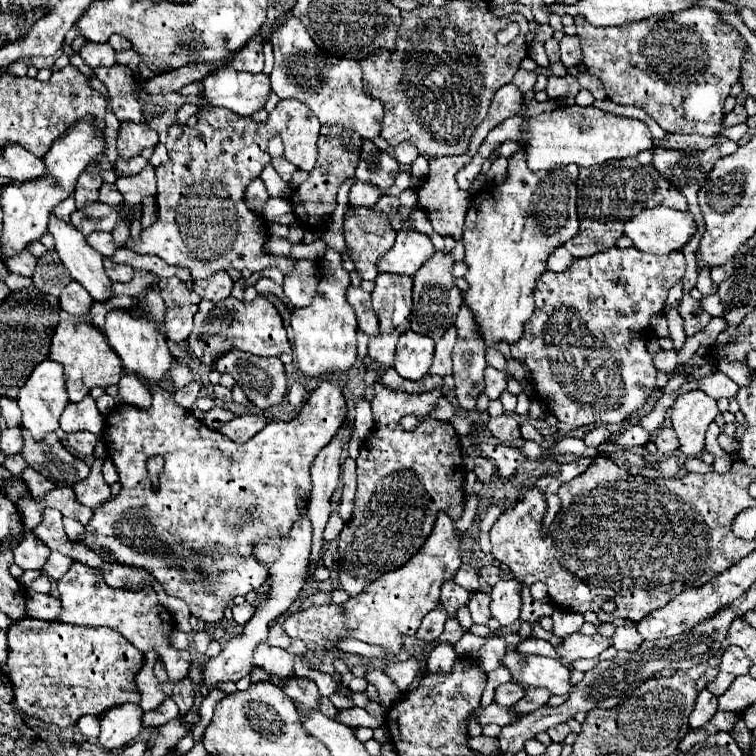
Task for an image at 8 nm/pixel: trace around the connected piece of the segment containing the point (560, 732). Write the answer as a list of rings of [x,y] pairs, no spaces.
[[[559,723],[559,725],[551,727],[551,729],[547,729],[547,733],[551,735],[551,739],[553,739],[553,741],[563,743],[563,739],[571,733],[571,729],[569,729],[569,725],[567,725],[567,723]]]

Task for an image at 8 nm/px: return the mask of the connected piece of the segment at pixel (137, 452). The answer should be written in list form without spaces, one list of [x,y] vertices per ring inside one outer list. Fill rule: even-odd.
[[[321,381],[293,421],[271,421],[245,445],[237,445],[229,441],[229,437],[209,429],[203,421],[197,421],[189,411],[177,407],[169,391],[159,385],[149,387],[153,395],[151,409],[119,405],[105,419],[103,441],[117,467],[121,493],[95,509],[91,521],[85,525],[83,537],[77,541],[97,555],[109,553],[115,563],[147,569],[163,585],[167,595],[187,601],[191,615],[205,623],[217,623],[235,597],[261,589],[269,579],[265,567],[253,561],[249,541],[253,541],[253,537],[277,537],[277,533],[285,533],[285,529],[297,521],[297,501],[301,501],[301,493],[311,493],[309,469],[313,457],[317,457],[319,449],[329,445],[337,429],[347,421],[347,399],[337,383]],[[153,455],[165,457],[159,491],[151,489],[147,473],[147,459]]]

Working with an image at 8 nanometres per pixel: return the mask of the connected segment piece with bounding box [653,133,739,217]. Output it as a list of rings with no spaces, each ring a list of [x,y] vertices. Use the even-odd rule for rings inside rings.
[[[721,133],[715,135],[715,143],[713,147],[709,149],[703,149],[703,151],[697,151],[697,149],[685,149],[685,151],[671,151],[671,149],[655,149],[655,157],[653,157],[653,165],[655,169],[669,179],[669,183],[675,185],[677,191],[681,191],[687,201],[689,201],[689,211],[695,215],[695,217],[701,217],[701,209],[699,209],[699,203],[697,203],[697,193],[705,181],[705,177],[709,177],[709,173],[713,171],[717,159],[725,157],[725,155],[731,155],[739,149],[739,145],[727,137],[723,137]]]

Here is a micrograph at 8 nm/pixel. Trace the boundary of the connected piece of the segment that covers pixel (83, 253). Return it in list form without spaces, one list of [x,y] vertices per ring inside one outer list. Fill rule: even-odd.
[[[51,217],[49,233],[55,239],[55,251],[59,253],[63,265],[69,269],[71,277],[81,283],[95,301],[105,303],[113,299],[113,283],[105,275],[101,263],[103,255],[85,243],[83,233],[77,231],[71,223],[65,223],[57,217]]]

